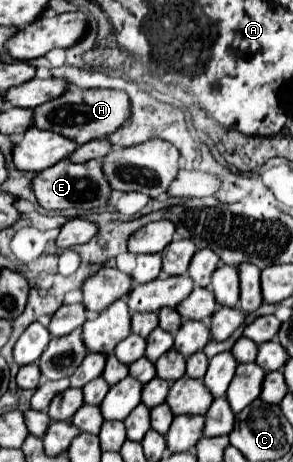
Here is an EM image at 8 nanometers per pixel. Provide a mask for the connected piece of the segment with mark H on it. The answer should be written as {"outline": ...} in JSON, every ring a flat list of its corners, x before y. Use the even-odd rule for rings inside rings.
{"outline":[[88,89,88,91,66,91,62,97,56,97,54,101,48,101,46,105,40,105,34,109,34,125,38,129,56,131,64,137,72,137,72,141,78,141,78,145,84,145,86,141,104,139,110,133,118,131,128,123,132,115,130,99,124,91,116,89]]}

